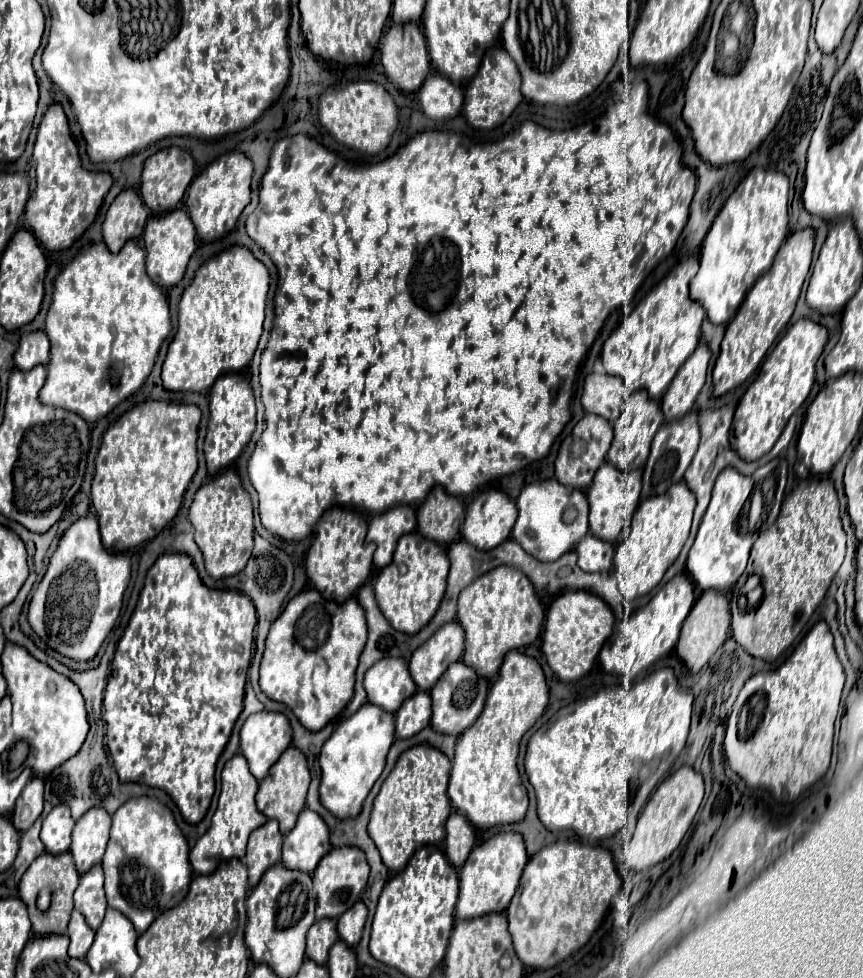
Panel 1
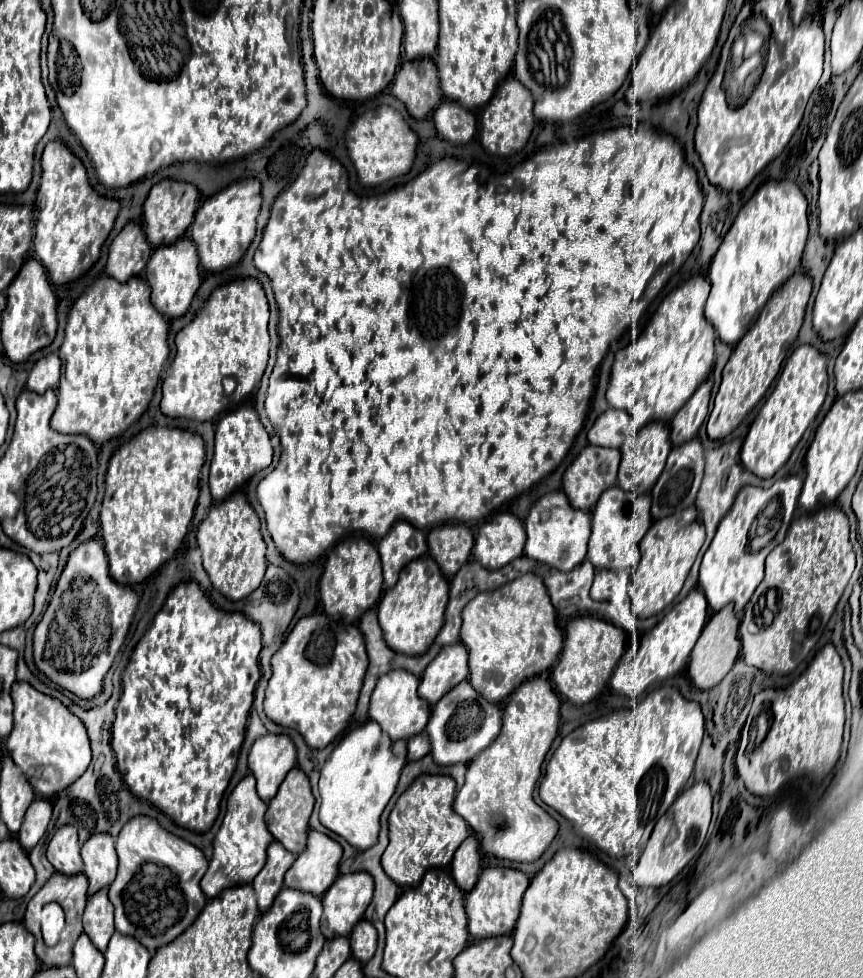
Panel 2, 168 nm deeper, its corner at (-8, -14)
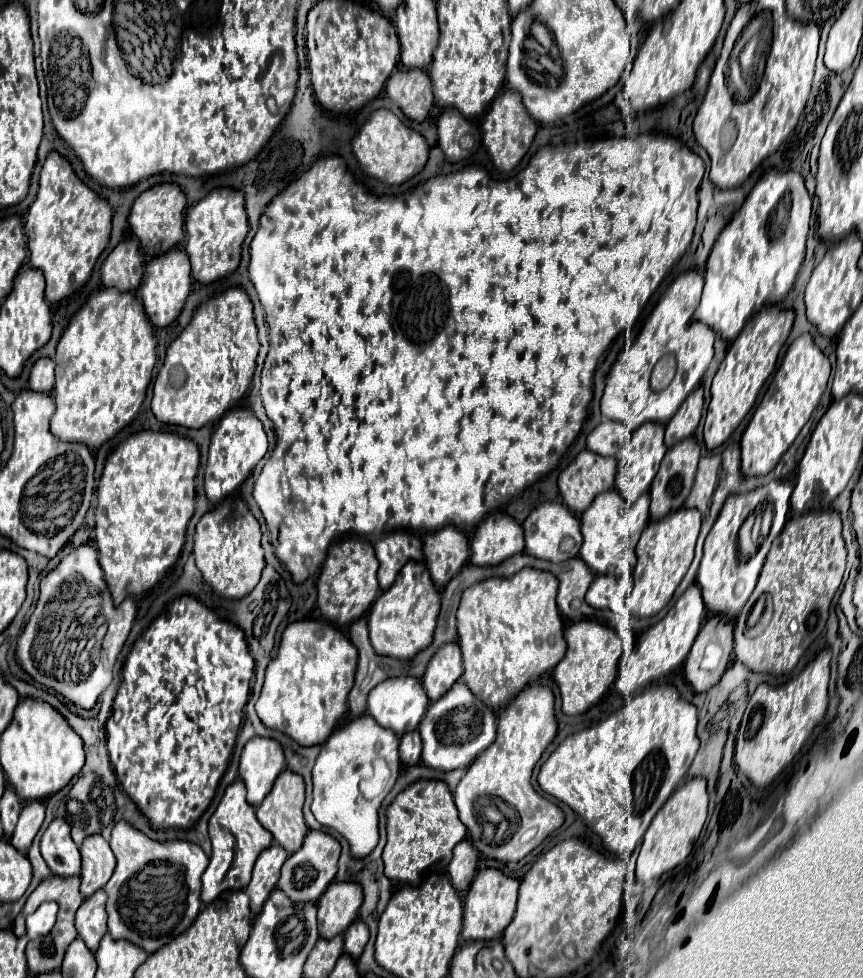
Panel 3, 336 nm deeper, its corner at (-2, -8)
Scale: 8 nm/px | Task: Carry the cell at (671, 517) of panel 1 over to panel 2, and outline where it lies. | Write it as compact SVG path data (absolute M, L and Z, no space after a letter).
M689 506L687 510L675 512L667 518L655 520L647 534L643 536L639 548L641 548L641 562L631 574L629 582L629 598L631 598L631 612L637 618L649 618L653 614L659 614L665 606L673 602L673 598L679 594L701 546L705 542L705 530L703 522L699 518L699 510L695 506Z

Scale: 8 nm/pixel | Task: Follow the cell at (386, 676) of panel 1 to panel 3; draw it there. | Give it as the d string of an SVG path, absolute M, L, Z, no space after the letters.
M399 676L399 678L389 678L389 680L377 684L369 692L367 704L369 704L367 710L377 720L377 724L393 730L397 736L403 736L405 732L417 730L417 726L429 706L429 698L421 686L421 680L411 678L411 676Z

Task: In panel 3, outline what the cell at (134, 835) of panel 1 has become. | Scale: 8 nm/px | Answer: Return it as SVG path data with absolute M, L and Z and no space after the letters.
M125 820L113 828L111 850L115 852L117 868L105 886L109 934L113 940L127 940L153 954L183 934L201 912L201 874L209 858L197 844L183 840L161 844L137 832Z

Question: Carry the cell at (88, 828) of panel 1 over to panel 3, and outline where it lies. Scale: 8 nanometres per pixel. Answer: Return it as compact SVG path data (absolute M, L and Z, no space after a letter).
M89 836L85 844L81 844L81 894L83 898L91 898L99 888L103 888L113 870L115 870L115 854L109 842L103 836Z

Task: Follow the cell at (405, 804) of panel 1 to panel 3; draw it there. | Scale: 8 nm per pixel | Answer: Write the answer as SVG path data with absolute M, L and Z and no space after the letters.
M419 780L405 788L387 808L387 844L383 850L385 876L403 884L419 886L421 874L433 866L447 866L453 846L465 840L467 828L457 816L453 796L445 782Z

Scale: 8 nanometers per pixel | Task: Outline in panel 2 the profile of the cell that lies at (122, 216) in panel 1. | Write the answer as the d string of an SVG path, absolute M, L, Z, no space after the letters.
M127 222L109 246L109 260L105 272L115 280L125 282L131 274L139 276L151 256L151 244L137 222Z

